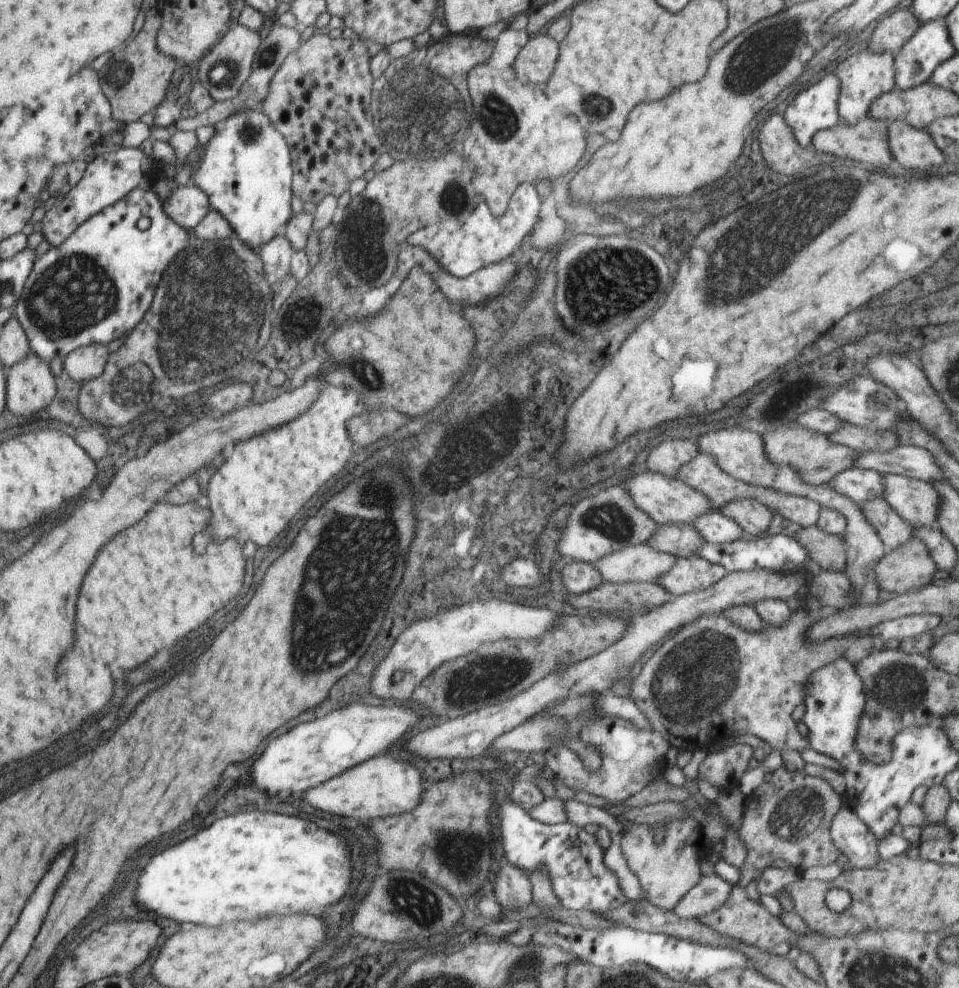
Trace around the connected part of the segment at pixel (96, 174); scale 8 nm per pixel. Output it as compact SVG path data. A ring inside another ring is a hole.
M121 146L115 152L107 152L98 155L94 160L88 160L83 177L71 188L65 196L61 196L51 209L45 212L42 219L42 239L49 242L52 247L60 247L62 243L85 220L100 212L103 208L113 205L124 198L133 188L143 185L151 172L151 169L159 169L162 163L158 163L151 156L147 158L142 150ZM142 172L146 172L143 174Z

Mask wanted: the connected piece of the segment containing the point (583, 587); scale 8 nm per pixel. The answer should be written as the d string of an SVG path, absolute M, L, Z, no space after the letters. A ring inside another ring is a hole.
M568 561L564 574L565 593L579 595L598 588L604 580L600 571L592 563Z

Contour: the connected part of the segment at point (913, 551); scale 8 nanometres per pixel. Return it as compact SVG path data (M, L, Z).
M912 538L906 544L887 552L875 568L876 586L892 595L903 595L937 580L938 570L934 567L933 557L920 539Z

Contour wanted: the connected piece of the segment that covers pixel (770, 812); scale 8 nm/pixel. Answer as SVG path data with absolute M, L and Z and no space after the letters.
M784 764L777 768L768 782L762 782L752 795L746 796L743 820L737 833L743 840L748 854L744 864L739 868L741 876L734 886L746 888L764 868L776 860L788 862L787 865L801 875L812 867L834 863L840 852L831 839L830 825L844 802L845 799L829 785L827 780L810 776L804 771L791 771Z

